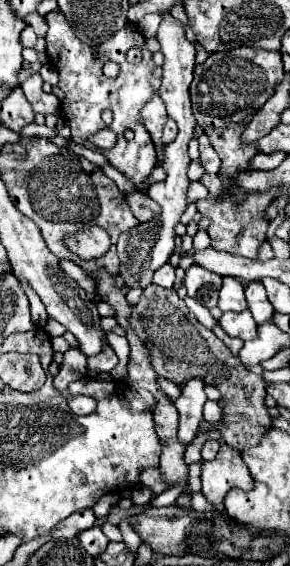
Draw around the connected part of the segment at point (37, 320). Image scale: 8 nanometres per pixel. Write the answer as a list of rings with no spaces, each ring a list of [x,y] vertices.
[[[20,281],[20,283],[29,299],[32,321],[37,326],[44,326],[43,323],[49,318],[45,306],[41,303],[38,295],[31,289],[28,283],[23,281]]]

